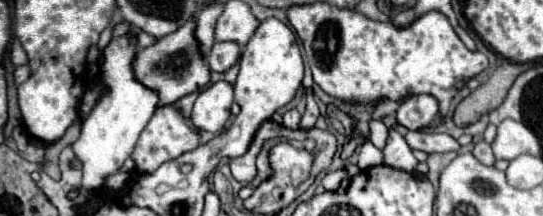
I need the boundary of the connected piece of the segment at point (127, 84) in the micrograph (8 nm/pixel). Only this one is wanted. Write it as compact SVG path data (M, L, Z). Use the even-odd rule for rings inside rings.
M114 25L112 39L104 49L104 59L100 67L100 83L104 91L92 107L90 115L84 119L80 137L72 143L76 157L82 161L82 189L86 193L90 193L92 189L100 189L106 183L106 177L114 175L122 167L122 163L134 151L138 135L148 125L158 107L158 93L154 89L148 89L134 77L132 63L136 59L136 51L138 41L132 25Z

